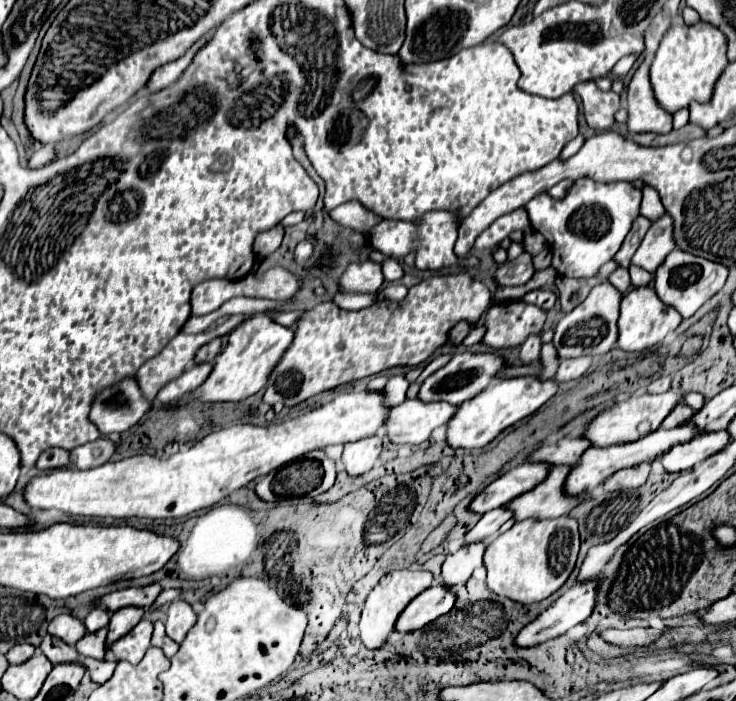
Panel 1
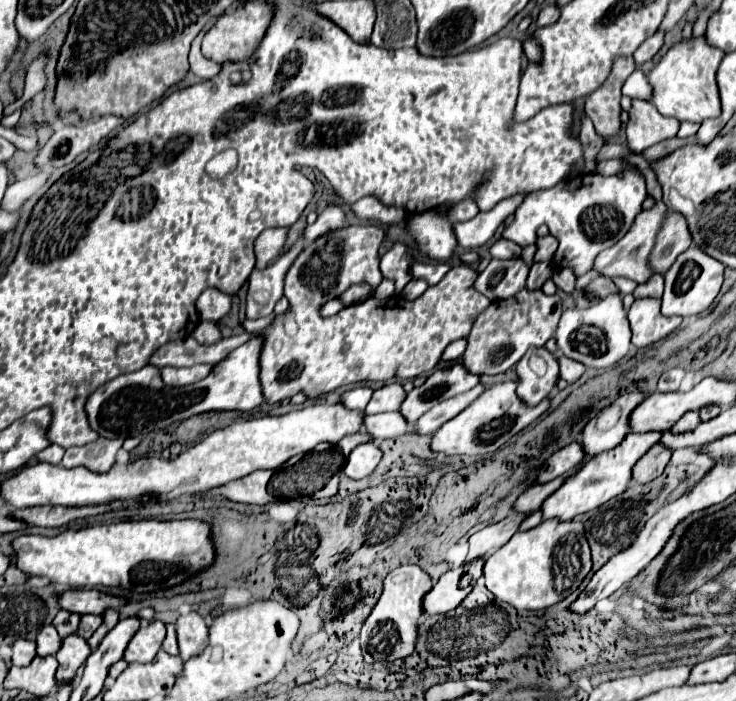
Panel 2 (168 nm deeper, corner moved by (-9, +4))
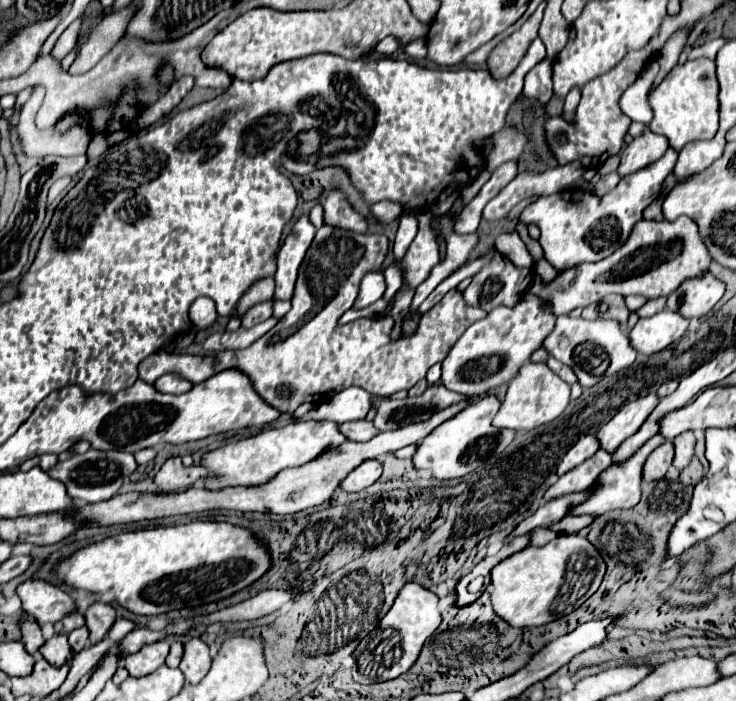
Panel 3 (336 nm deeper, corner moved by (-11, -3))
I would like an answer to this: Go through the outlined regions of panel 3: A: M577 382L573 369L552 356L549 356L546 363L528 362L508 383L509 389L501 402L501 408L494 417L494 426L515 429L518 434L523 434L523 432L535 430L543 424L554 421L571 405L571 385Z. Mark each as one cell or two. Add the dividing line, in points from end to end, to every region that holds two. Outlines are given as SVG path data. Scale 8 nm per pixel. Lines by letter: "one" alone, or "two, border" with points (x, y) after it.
A: two, border (546, 363), (558, 376), (570, 386)

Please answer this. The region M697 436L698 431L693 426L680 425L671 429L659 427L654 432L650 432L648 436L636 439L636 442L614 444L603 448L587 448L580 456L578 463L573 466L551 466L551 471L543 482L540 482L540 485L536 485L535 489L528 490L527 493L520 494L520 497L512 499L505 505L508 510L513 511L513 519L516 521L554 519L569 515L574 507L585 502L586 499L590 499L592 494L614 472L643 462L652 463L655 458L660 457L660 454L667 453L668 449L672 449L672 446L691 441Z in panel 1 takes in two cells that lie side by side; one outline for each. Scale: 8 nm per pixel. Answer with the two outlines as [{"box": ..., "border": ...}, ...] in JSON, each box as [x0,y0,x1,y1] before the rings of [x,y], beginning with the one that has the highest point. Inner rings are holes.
[{"box":[564,425,698,497],"border":[[[680,425],[677,428],[671,429],[659,427],[654,432],[650,432],[648,436],[636,439],[636,442],[614,444],[613,446],[603,448],[587,448],[580,456],[579,462],[570,467],[570,472],[568,472],[567,478],[564,479],[564,493],[573,495],[573,497],[585,495],[586,493],[594,494],[601,487],[601,484],[609,476],[612,476],[614,472],[639,465],[643,462],[652,463],[655,458],[660,457],[660,454],[667,453],[668,449],[672,449],[672,446],[691,441],[692,438],[697,436],[698,431],[693,426]]]},{"box":[506,466,591,521],"border":[[[551,466],[551,471],[540,485],[506,503],[507,509],[513,511],[513,519],[536,521],[559,518],[559,516],[569,515],[574,507],[590,499],[591,493],[577,497],[564,493],[564,479],[567,478],[570,467]]]}]

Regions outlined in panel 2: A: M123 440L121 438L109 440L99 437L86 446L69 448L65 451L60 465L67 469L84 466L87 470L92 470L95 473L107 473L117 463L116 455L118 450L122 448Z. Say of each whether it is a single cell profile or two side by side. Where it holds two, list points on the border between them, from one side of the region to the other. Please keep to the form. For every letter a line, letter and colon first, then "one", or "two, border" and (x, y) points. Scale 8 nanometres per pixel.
A: one

